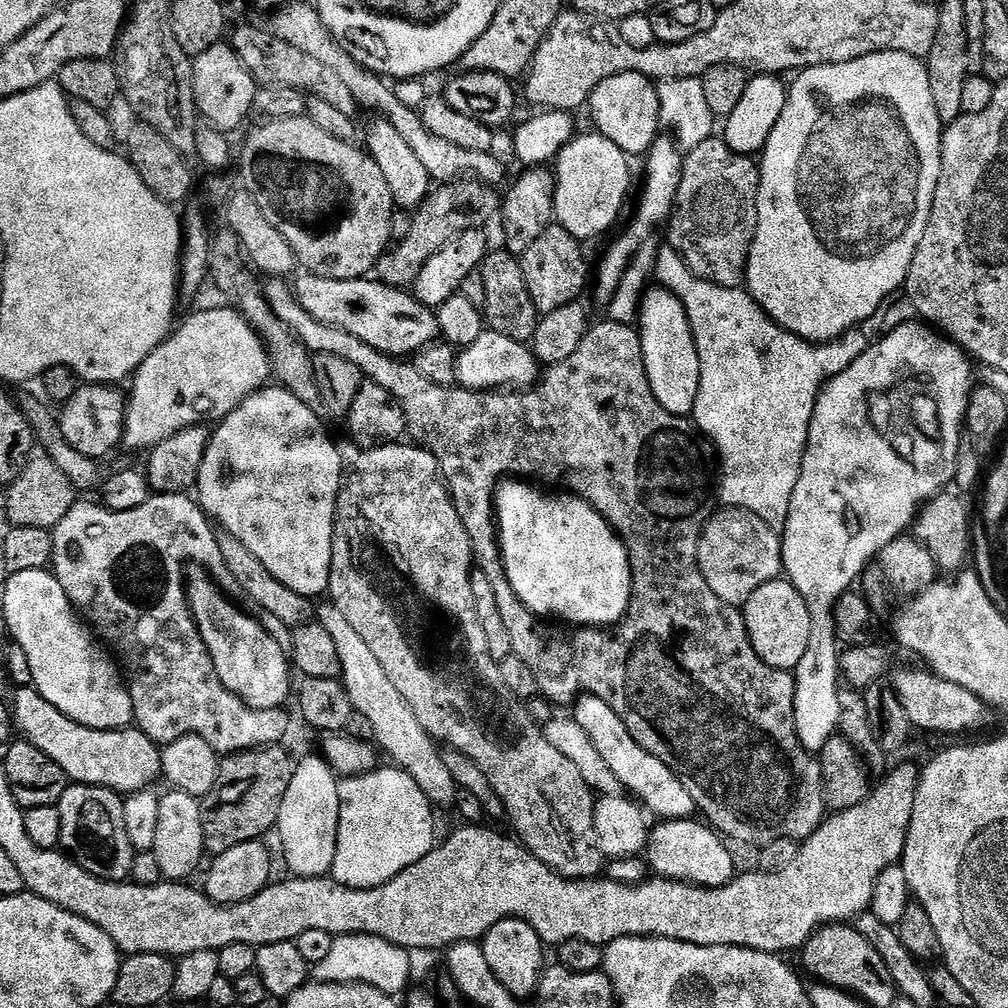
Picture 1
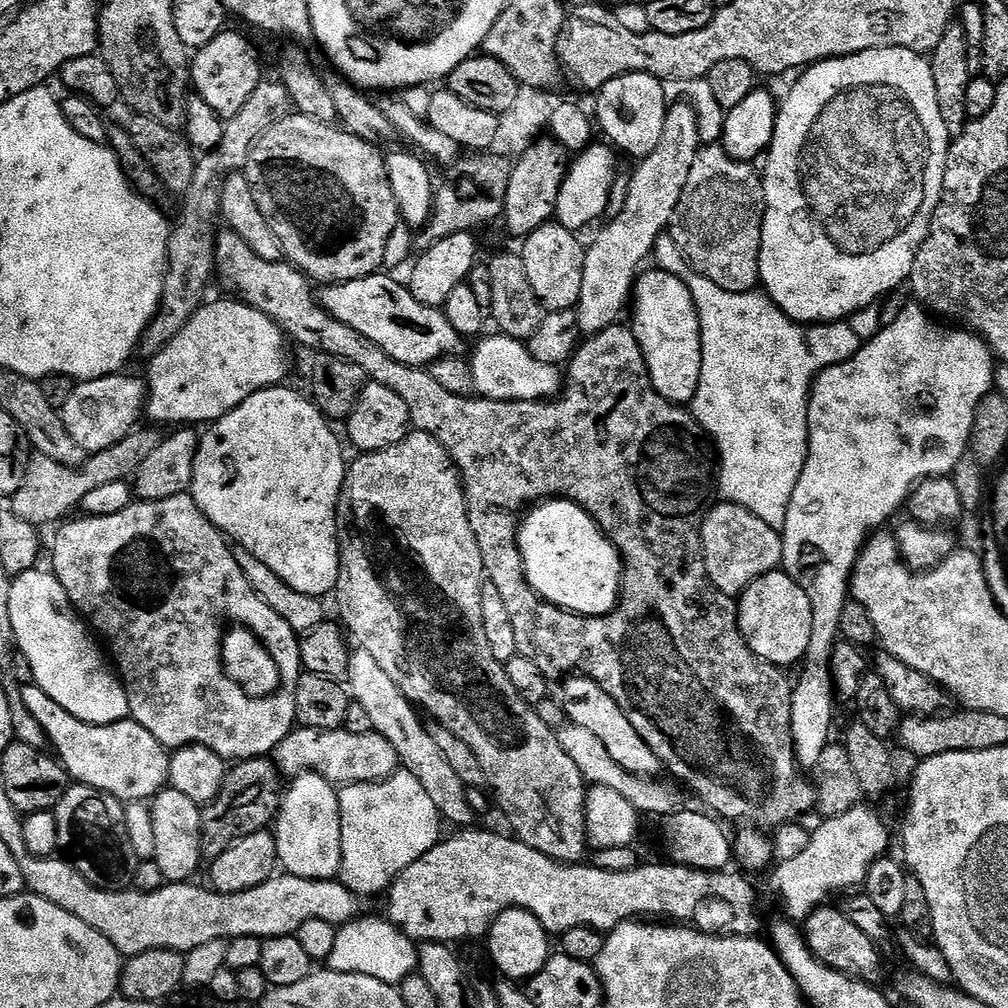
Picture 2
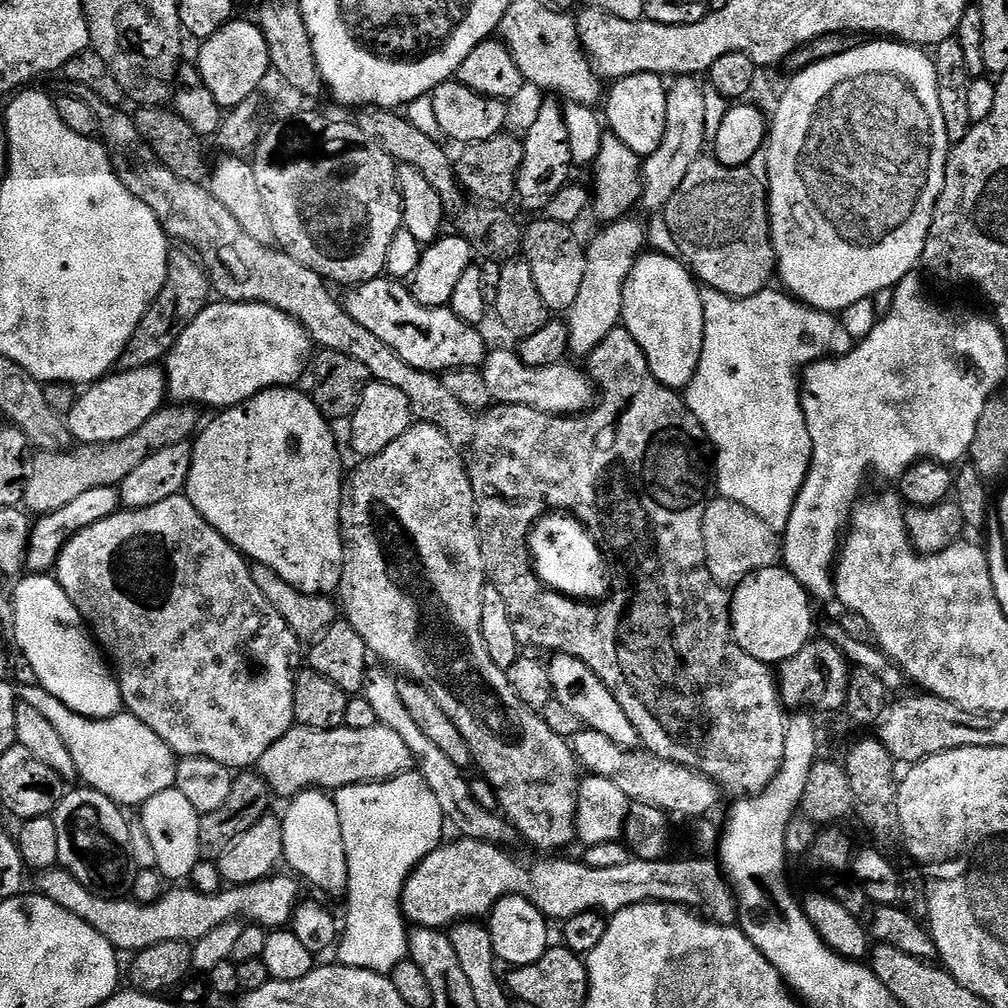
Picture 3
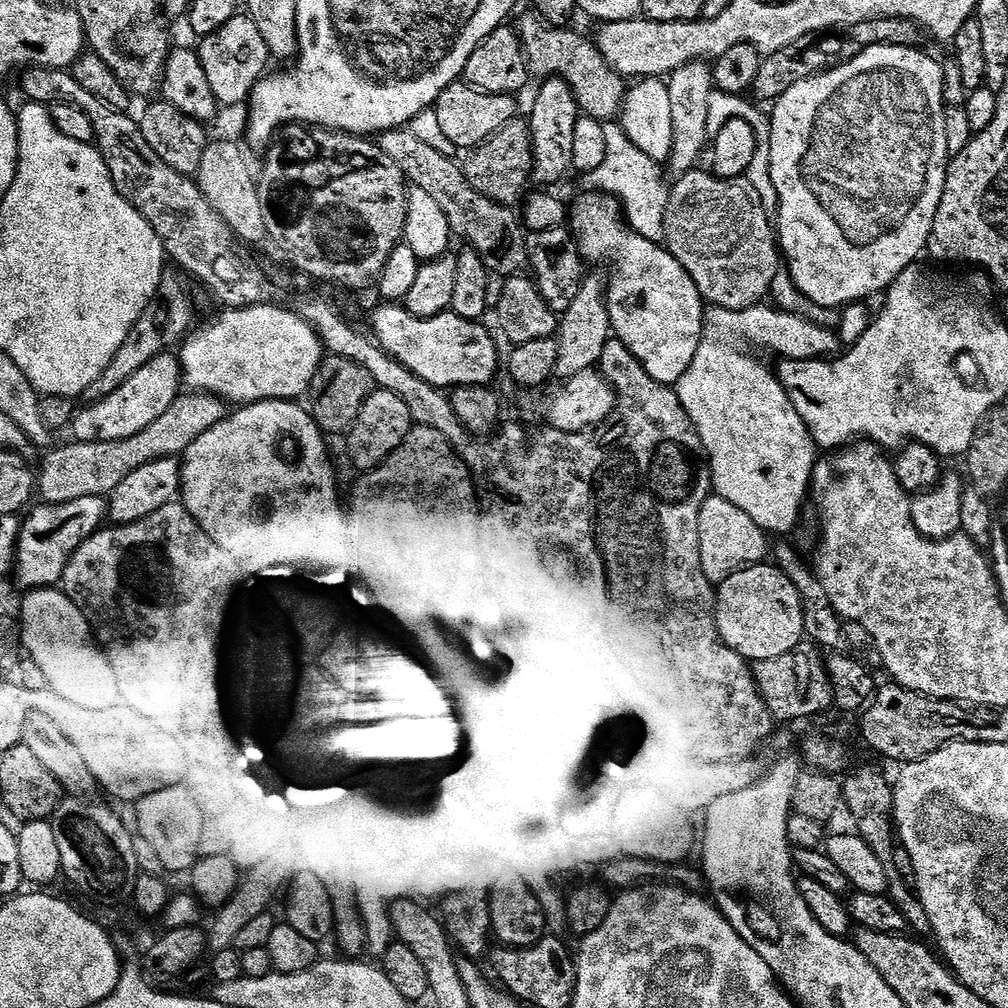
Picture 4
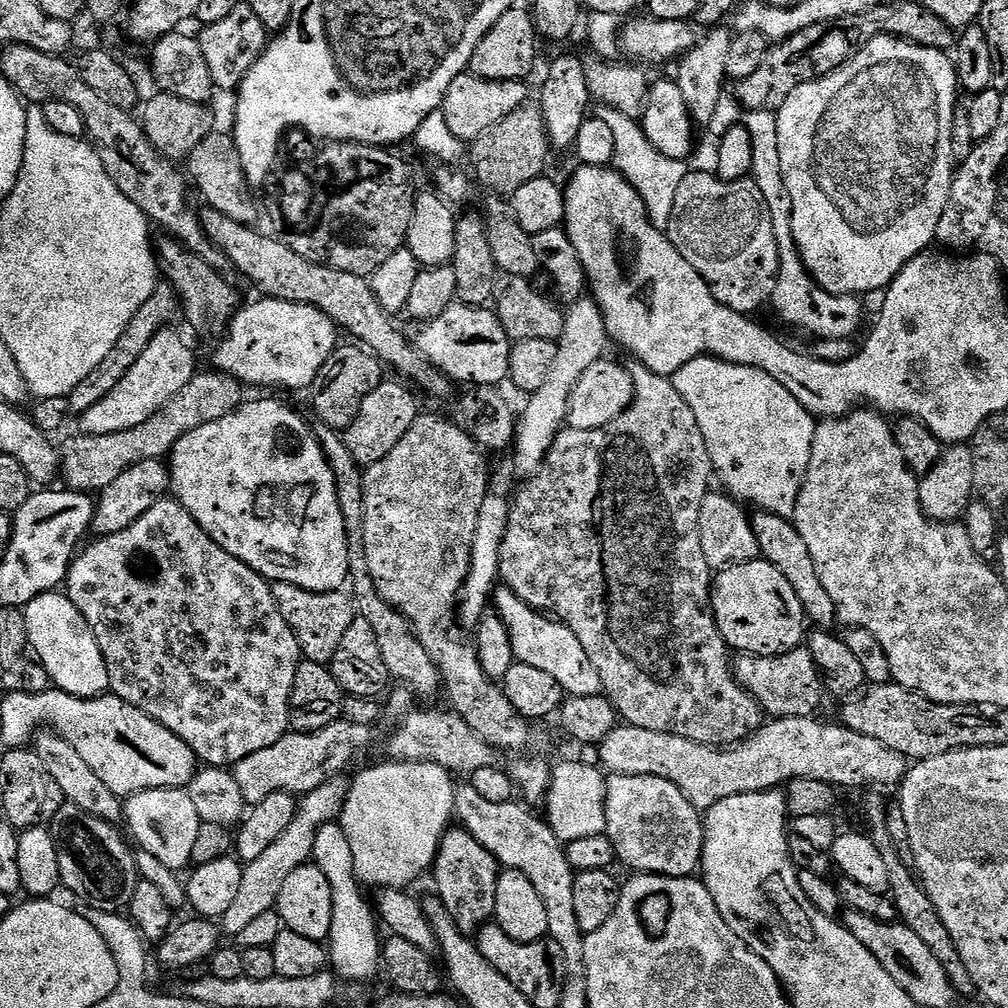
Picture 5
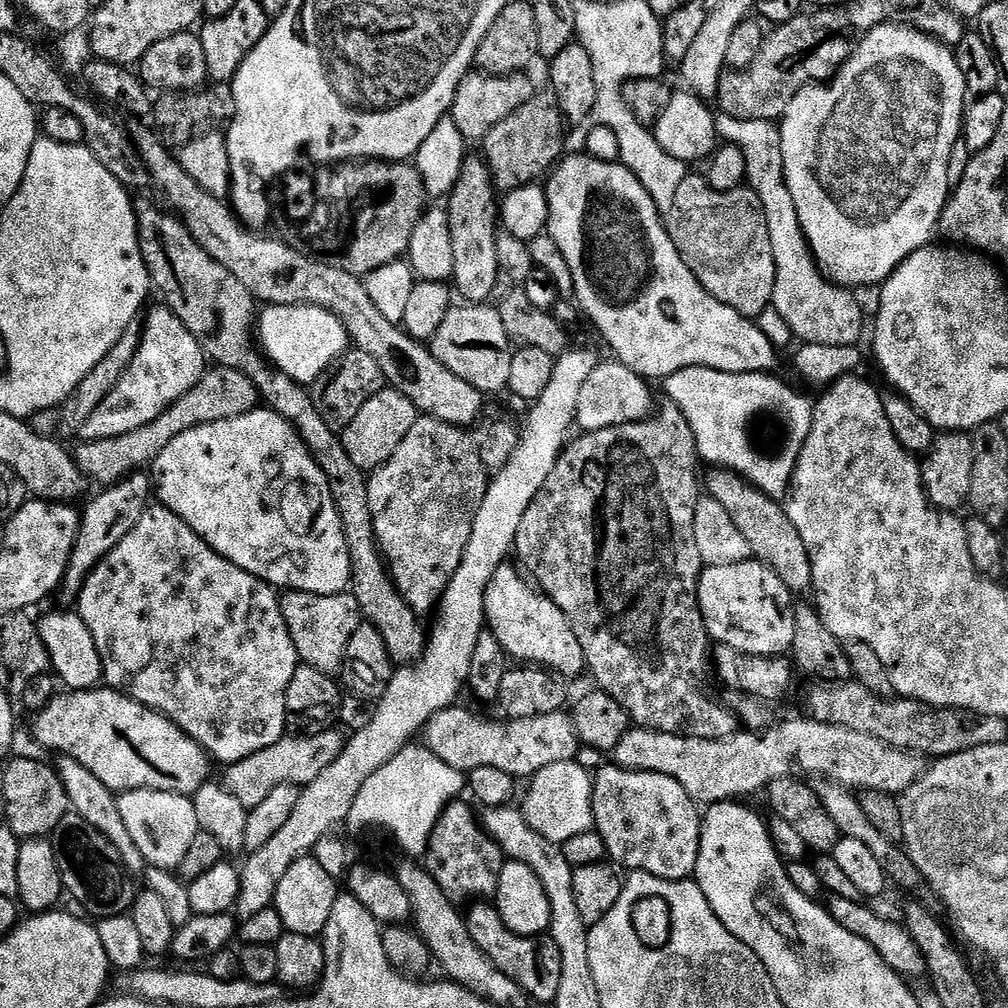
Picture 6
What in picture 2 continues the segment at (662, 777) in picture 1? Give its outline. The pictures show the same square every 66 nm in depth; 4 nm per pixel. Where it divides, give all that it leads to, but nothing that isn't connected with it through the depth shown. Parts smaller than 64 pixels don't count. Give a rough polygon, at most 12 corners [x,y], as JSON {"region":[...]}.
{"region":[[588,676],[563,684],[565,717],[634,776],[662,765],[618,702]]}

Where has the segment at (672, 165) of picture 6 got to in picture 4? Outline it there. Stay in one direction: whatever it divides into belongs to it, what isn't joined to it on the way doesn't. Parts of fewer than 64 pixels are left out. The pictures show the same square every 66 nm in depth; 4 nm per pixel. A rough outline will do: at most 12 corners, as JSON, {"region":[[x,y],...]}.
{"region":[[619,123],[591,187],[616,197],[629,224],[666,241],[669,181]]}

